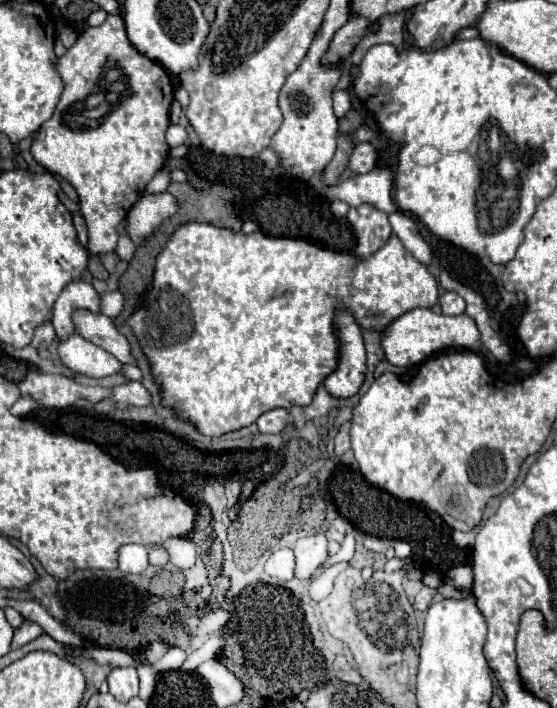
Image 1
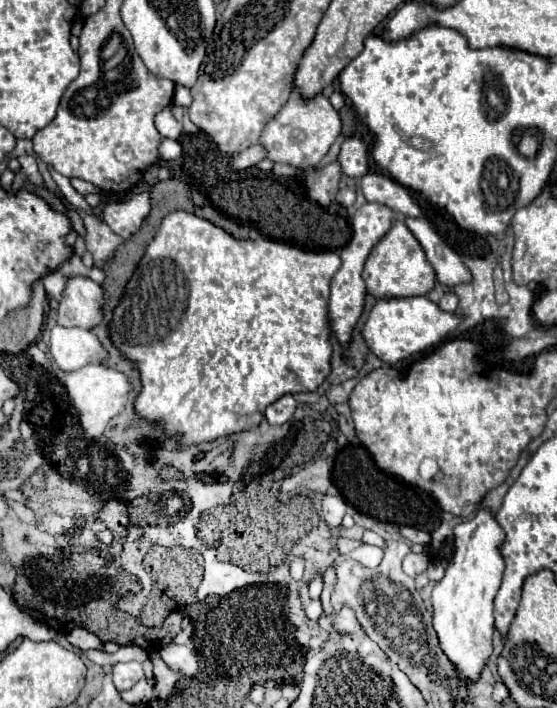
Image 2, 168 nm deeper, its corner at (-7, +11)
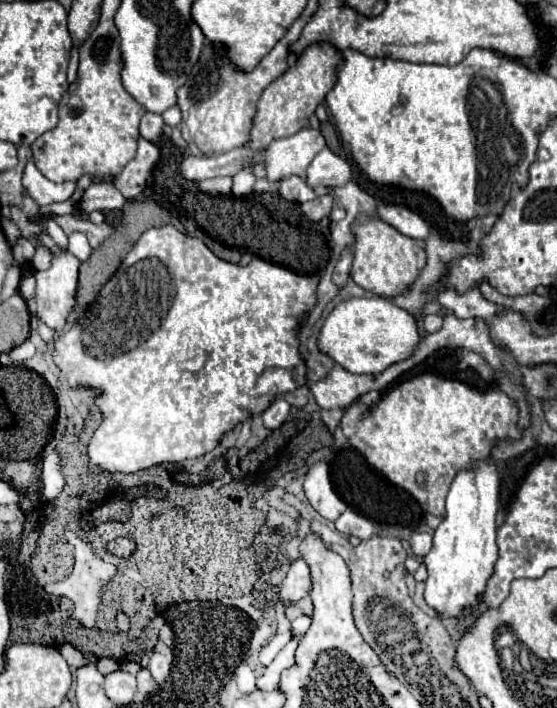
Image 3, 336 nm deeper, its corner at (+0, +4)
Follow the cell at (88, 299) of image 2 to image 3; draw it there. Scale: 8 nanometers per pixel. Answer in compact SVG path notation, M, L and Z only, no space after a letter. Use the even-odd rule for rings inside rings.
M61 248L59 254L53 254L47 270L35 270L33 274L37 282L37 314L53 330L61 330L65 326L67 314L75 306L77 274L79 260L67 248Z

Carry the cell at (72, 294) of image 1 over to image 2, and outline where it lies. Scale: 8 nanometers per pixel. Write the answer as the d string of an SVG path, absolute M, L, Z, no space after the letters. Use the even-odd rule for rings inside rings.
M52 271L52 273L49 273L42 279L42 283L44 283L44 287L46 287L48 297L60 301L60 297L62 297L62 293L64 293L66 277L61 275L60 272Z

